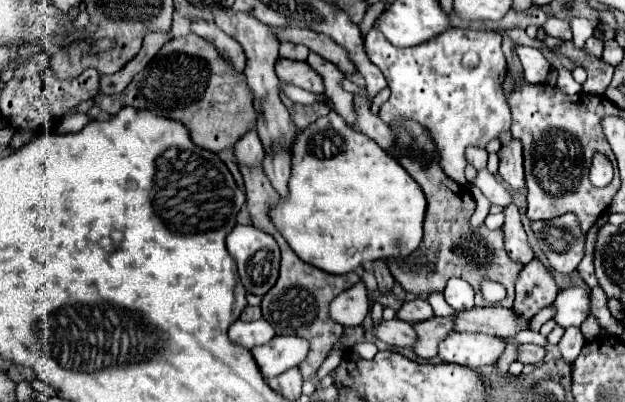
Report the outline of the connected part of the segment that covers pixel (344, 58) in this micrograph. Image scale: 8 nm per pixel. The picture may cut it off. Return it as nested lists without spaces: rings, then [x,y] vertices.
[[[276,28],[276,34],[278,34],[280,42],[304,44],[312,52],[316,52],[322,58],[334,62],[346,76],[356,72],[356,68],[352,66],[346,50],[342,50],[342,46],[338,46],[326,34],[320,34],[320,32],[314,32],[314,30],[306,30],[306,28]]]

